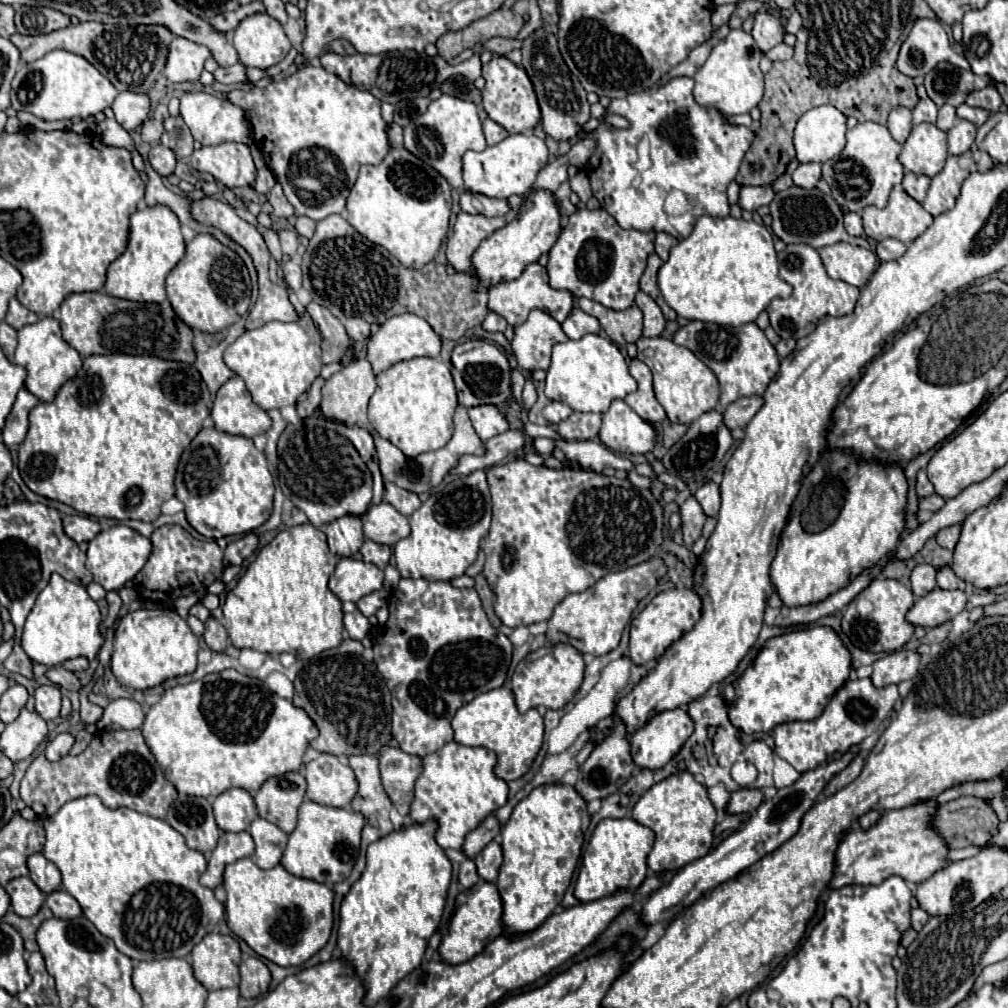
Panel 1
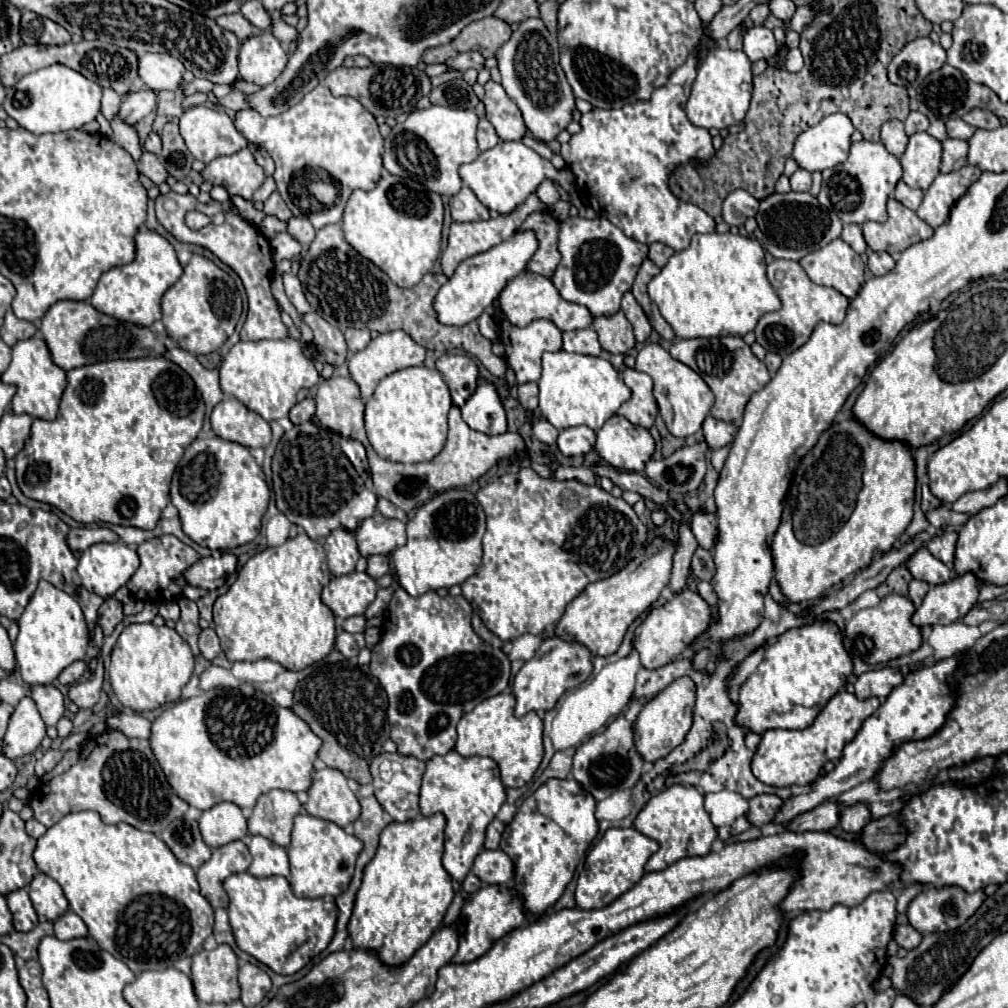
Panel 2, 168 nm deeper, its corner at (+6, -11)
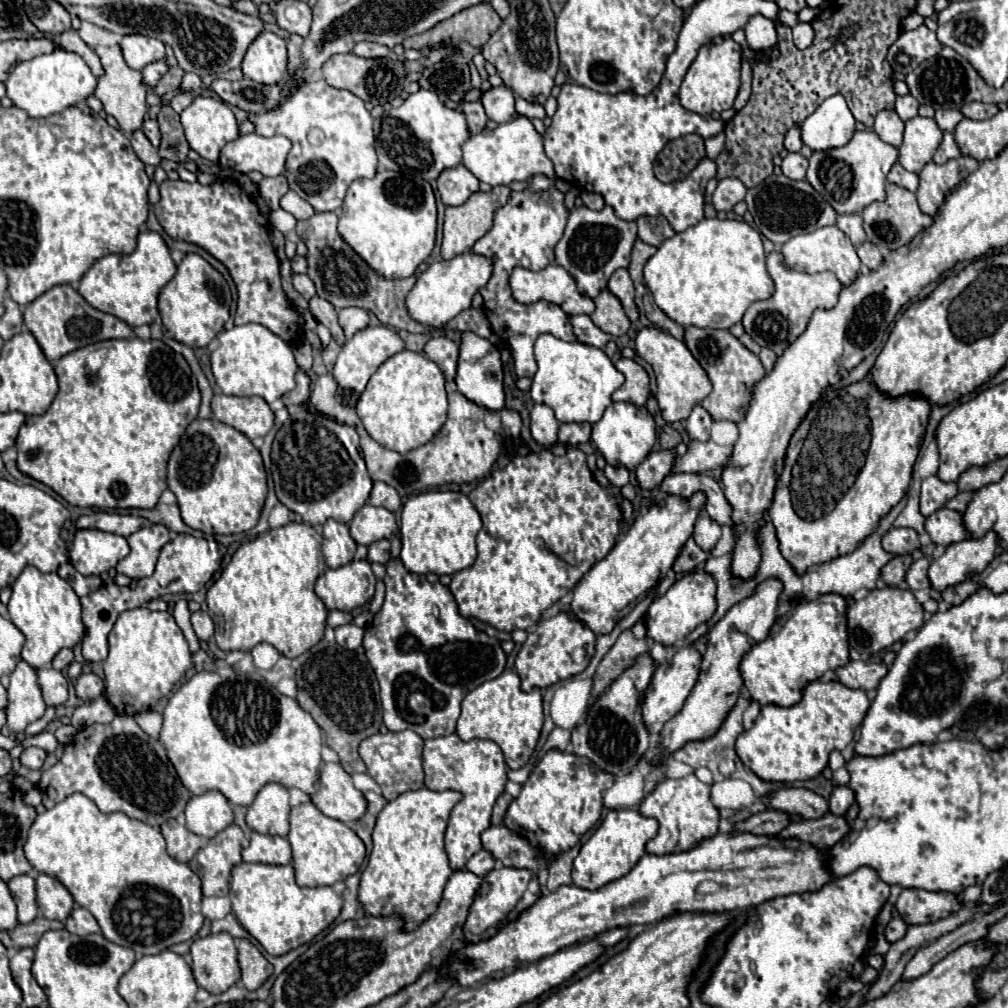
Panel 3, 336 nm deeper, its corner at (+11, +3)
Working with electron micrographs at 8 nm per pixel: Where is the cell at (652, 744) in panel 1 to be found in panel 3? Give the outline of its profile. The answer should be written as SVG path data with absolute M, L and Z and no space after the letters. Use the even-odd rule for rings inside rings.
M684 646L680 648L670 660L666 660L664 664L658 666L658 670L654 672L652 676L652 682L646 690L646 696L644 696L644 704L642 704L642 714L644 714L644 722L646 722L646 728L652 732L652 734L658 734L660 728L672 718L676 716L676 712L680 712L680 708L684 706L688 694L692 692L696 680L698 680L698 674L700 674L700 652L694 648L694 646Z

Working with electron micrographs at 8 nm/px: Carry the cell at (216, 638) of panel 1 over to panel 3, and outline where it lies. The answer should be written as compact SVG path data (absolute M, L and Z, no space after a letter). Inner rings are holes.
M204 610L194 612L194 614L190 616L190 622L192 622L192 628L194 628L194 632L196 632L196 636L198 636L200 640L212 638L212 634L214 634L214 624L212 624L212 618L208 616L208 612L204 612Z

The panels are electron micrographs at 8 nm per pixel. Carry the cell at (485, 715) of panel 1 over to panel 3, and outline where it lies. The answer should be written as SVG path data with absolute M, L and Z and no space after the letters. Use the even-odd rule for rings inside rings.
M504 670L498 678L480 684L472 692L468 692L462 700L462 714L458 718L456 732L462 740L482 738L492 740L504 752L508 768L522 768L532 756L540 730L544 722L542 712L542 692L540 688L532 688L524 692L520 688L520 676L514 670Z

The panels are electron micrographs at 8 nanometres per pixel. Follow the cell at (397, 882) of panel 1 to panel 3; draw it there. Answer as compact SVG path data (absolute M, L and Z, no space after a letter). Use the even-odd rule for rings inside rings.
M424 786L400 794L382 808L372 832L374 848L358 890L358 900L366 914L388 916L398 912L404 918L404 928L412 930L436 912L444 886L452 874L444 850L444 832L448 816L460 800L462 794L456 790L434 792Z

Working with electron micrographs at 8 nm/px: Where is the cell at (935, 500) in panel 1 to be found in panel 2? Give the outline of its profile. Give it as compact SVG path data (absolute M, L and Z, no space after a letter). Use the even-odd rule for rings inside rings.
M939 506L935 510L929 510L929 512L925 512L925 516L927 516L927 520L933 528L943 528L943 526L949 526L949 524L963 526L969 520L967 514L957 514L947 506Z

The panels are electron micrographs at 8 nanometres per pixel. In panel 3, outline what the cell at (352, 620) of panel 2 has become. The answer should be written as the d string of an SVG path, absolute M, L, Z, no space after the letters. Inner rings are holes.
M332 610L330 614L328 614L328 626L332 626L332 628L336 628L336 626L342 626L342 624L350 624L352 622L352 616L348 614L348 612L340 612L340 610Z

